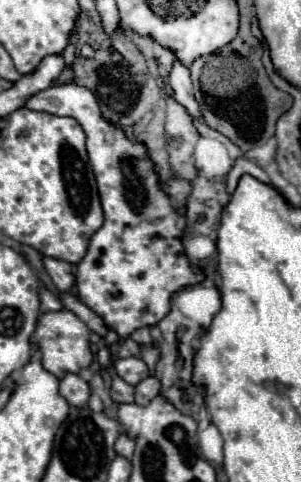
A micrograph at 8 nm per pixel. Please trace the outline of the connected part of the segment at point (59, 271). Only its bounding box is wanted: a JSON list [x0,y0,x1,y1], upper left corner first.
[43,256,73,292]

